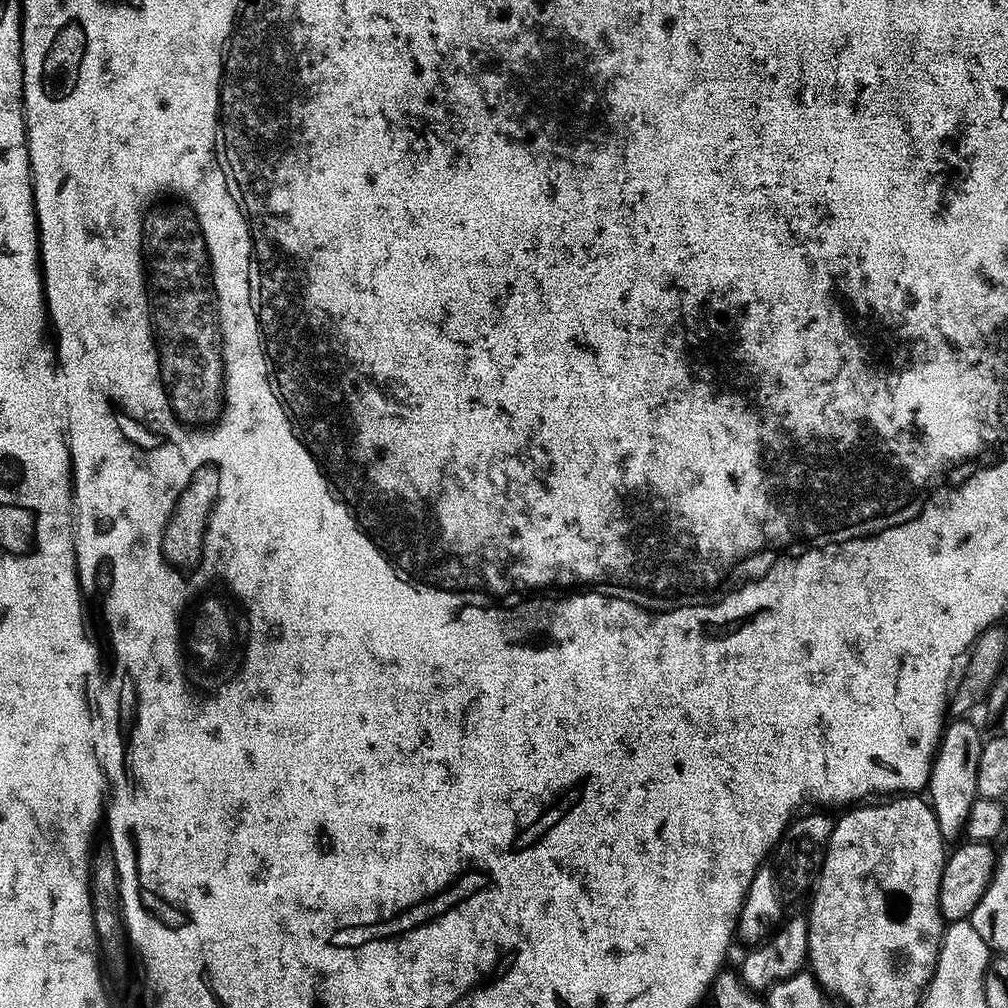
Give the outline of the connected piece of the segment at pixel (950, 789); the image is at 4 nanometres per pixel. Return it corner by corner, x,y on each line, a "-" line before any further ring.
968,718
953,719
944,729
940,744
933,756
931,776
926,789
939,832
945,843
952,844
963,835
970,806
978,798
977,772
984,743
977,726

